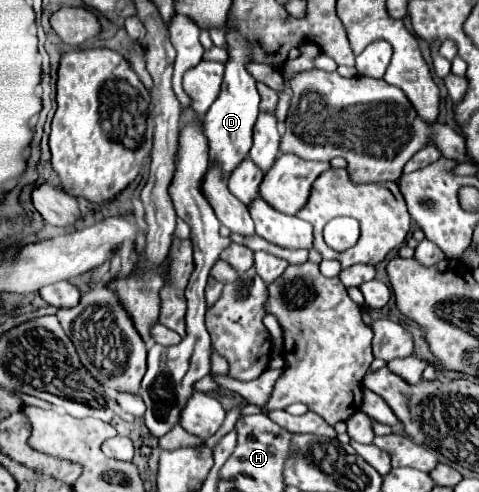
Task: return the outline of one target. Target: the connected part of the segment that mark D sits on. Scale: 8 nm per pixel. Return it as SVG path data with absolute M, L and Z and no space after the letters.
M230 32L226 36L226 40L228 40L228 46L230 46L230 50L228 50L230 60L226 64L222 90L220 90L216 102L208 108L208 112L204 114L204 120L202 120L202 132L206 136L208 154L210 154L208 162L210 162L210 166L214 166L214 164L220 166L222 178L228 178L232 174L232 170L244 158L248 158L248 152L252 148L252 126L256 122L258 102L260 102L256 82L244 68L244 64L248 62L250 44L244 42L244 38L238 32Z

